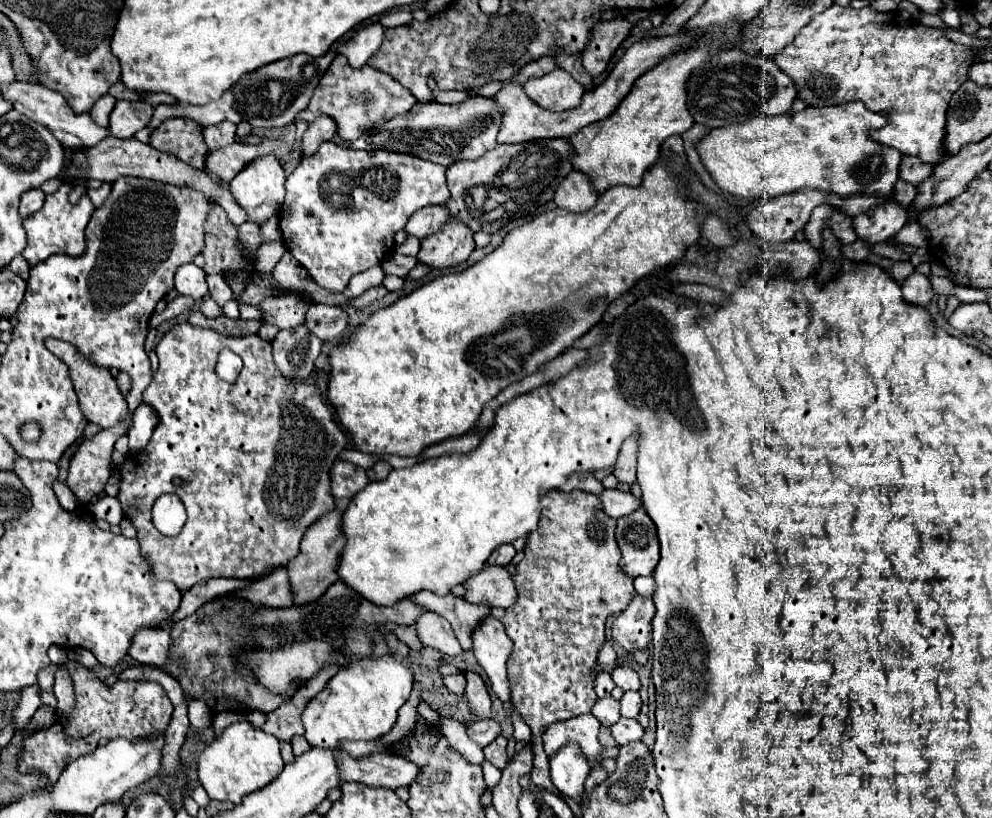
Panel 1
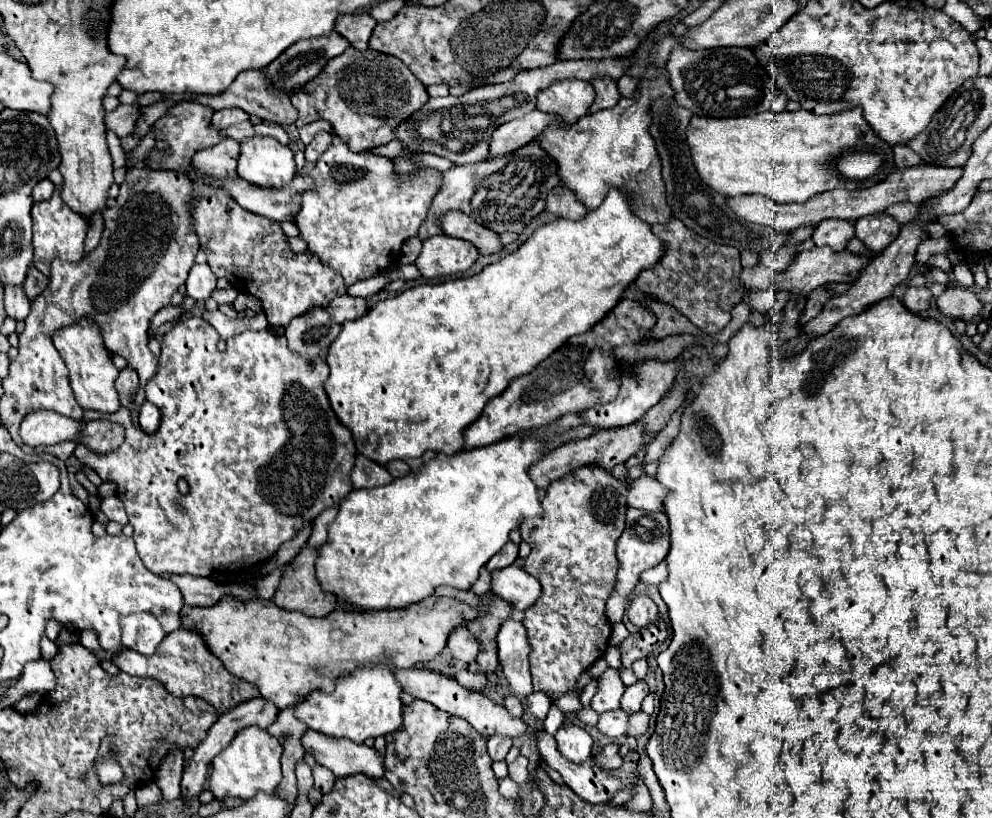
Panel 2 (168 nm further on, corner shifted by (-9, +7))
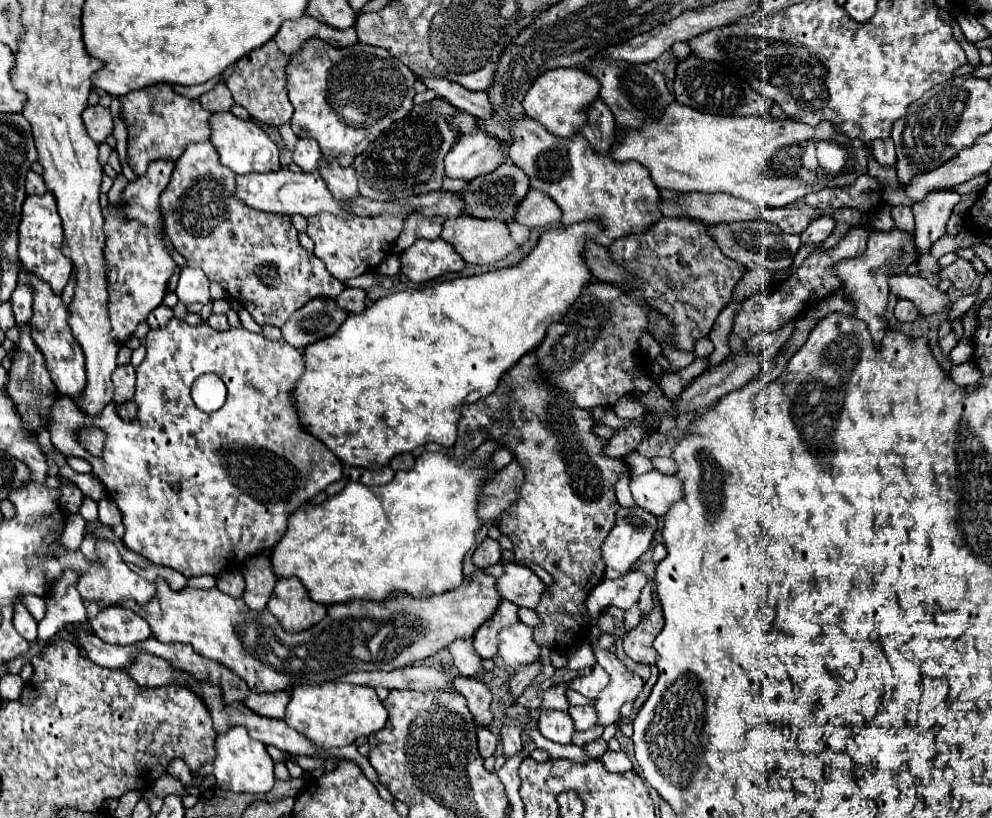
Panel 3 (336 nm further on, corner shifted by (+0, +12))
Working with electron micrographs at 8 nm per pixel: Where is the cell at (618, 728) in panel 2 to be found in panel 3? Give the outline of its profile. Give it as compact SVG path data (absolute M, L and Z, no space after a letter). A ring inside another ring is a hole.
M593 703L583 705L583 707L571 707L569 715L571 715L577 731L585 731L585 729L597 725L597 709Z

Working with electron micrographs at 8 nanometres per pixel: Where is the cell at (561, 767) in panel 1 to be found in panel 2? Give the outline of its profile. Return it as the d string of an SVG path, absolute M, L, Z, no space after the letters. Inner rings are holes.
M562 724L556 734L554 734L556 742L558 742L558 750L572 762L582 762L586 758L590 758L590 750L592 750L592 738L590 734L576 726L576 724Z

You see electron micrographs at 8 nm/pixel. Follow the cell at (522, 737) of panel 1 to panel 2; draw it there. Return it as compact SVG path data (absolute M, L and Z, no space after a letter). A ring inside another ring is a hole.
M506 620L498 632L498 658L506 680L516 696L526 698L532 694L532 678L528 672L530 642L522 622Z

